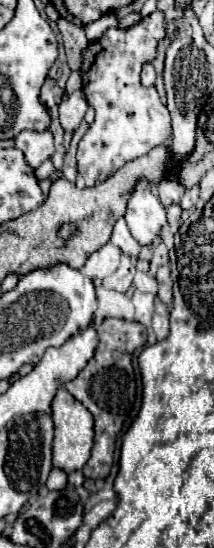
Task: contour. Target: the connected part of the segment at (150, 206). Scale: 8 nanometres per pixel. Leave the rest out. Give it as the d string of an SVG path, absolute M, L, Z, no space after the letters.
M146 178L136 182L124 218L140 244L150 244L166 224L166 208L160 204L154 186Z

